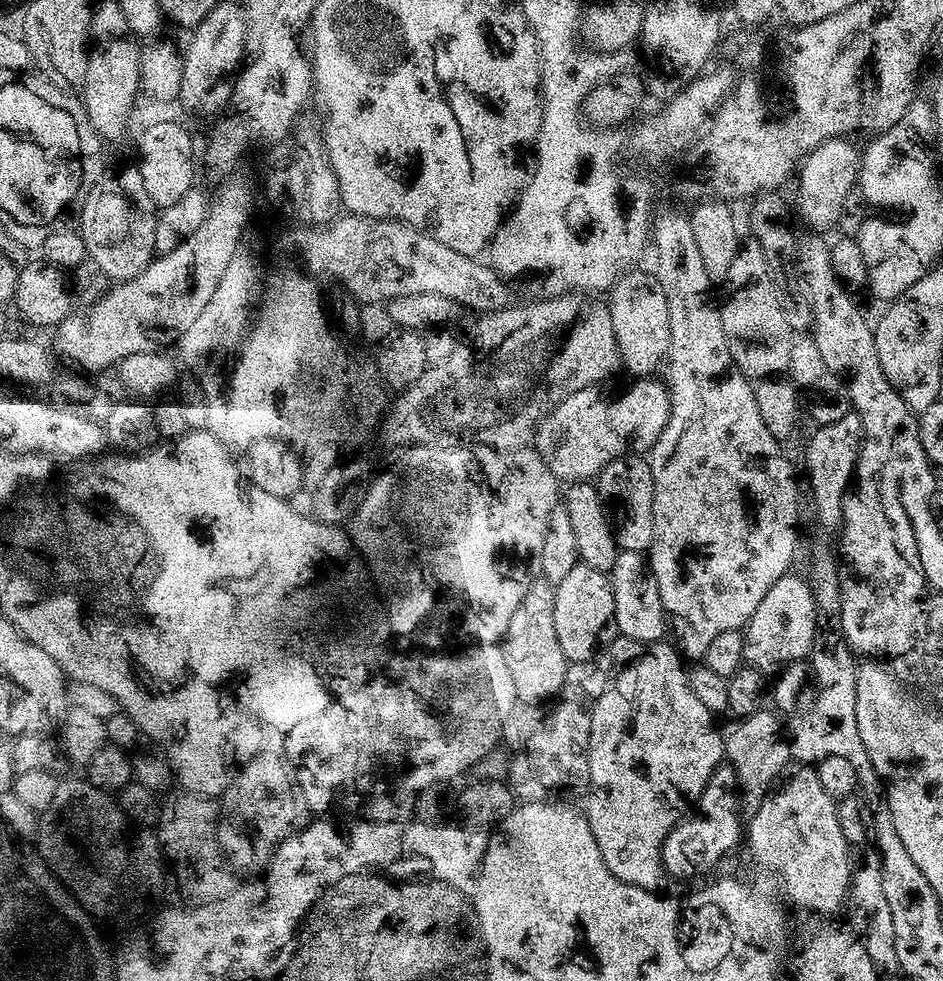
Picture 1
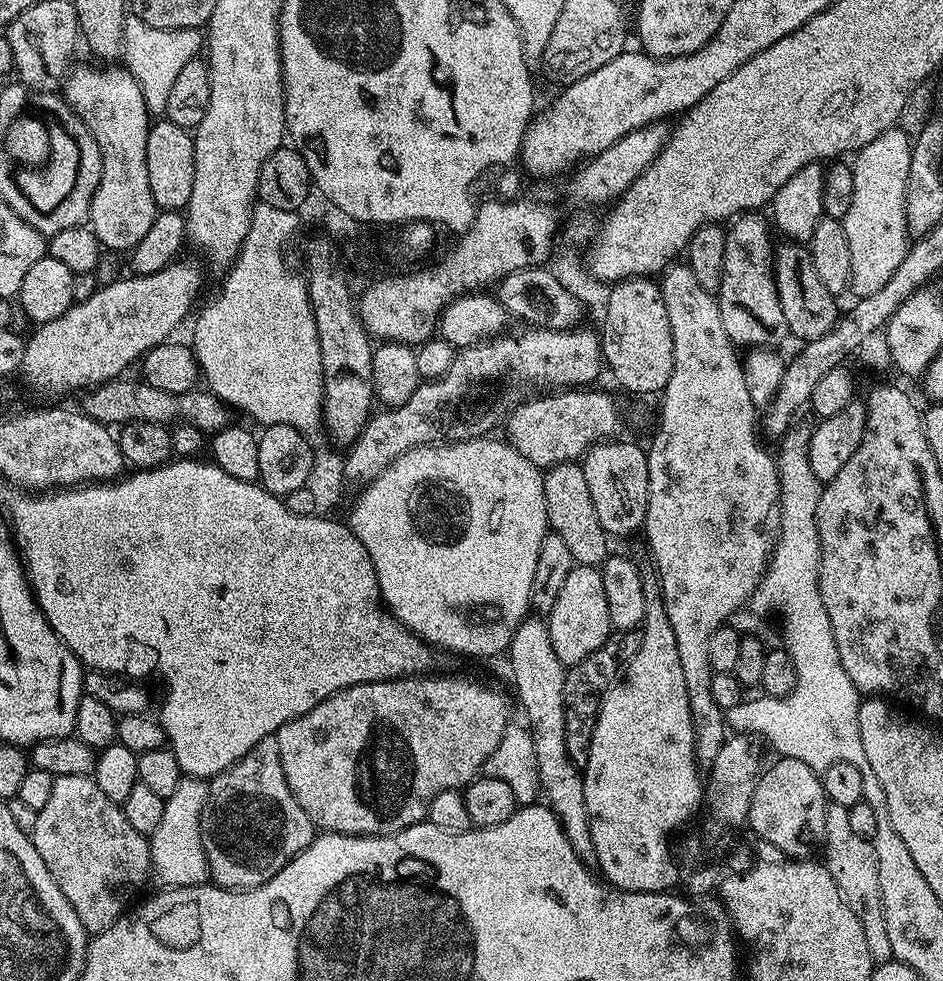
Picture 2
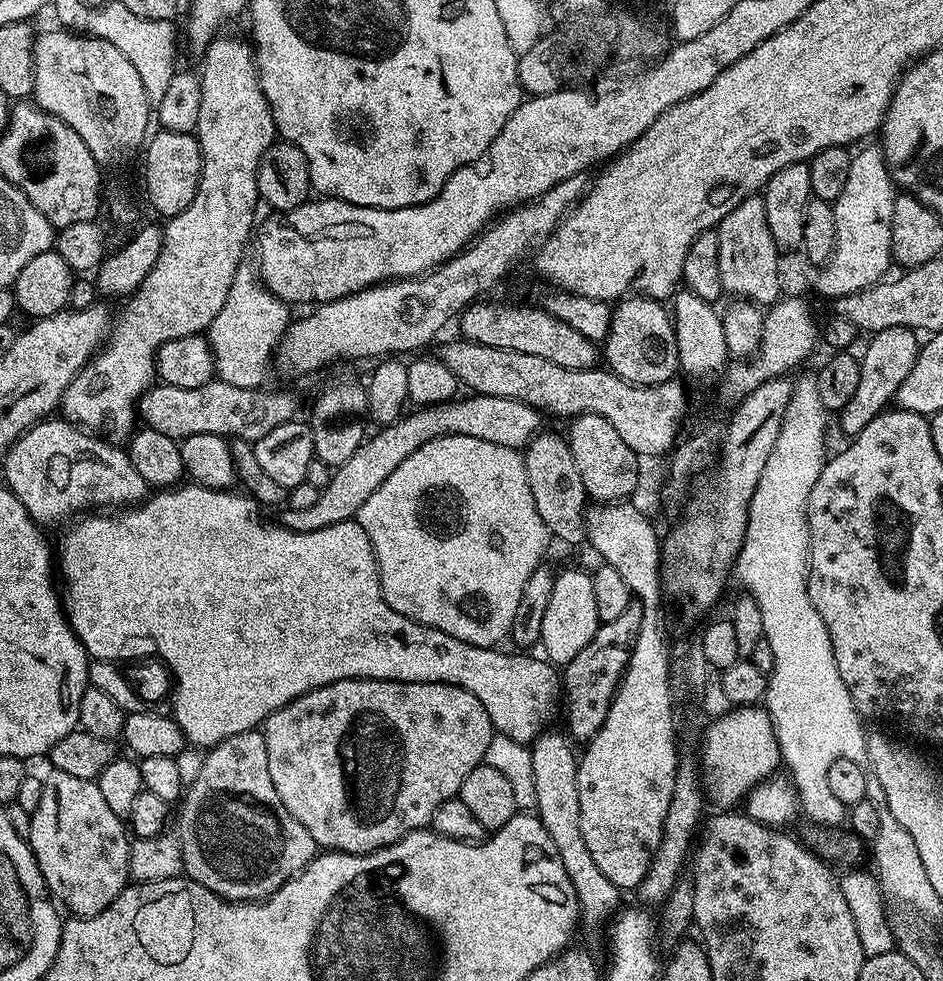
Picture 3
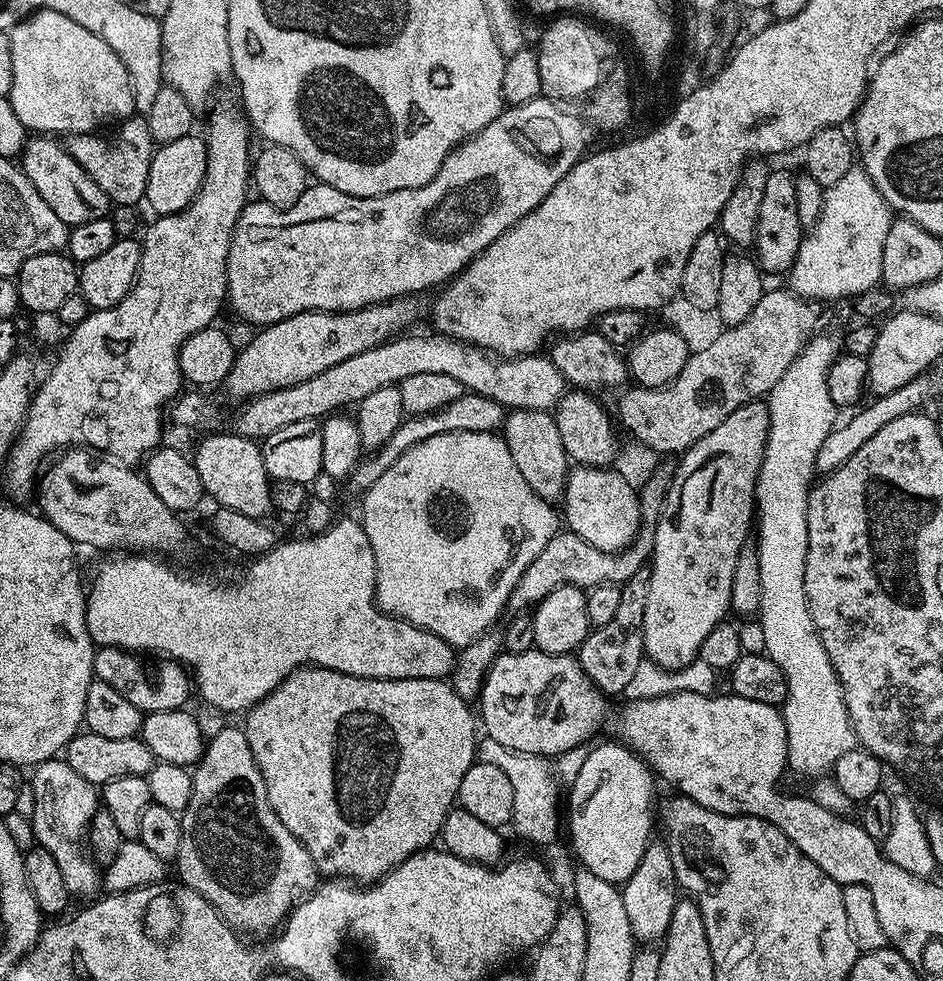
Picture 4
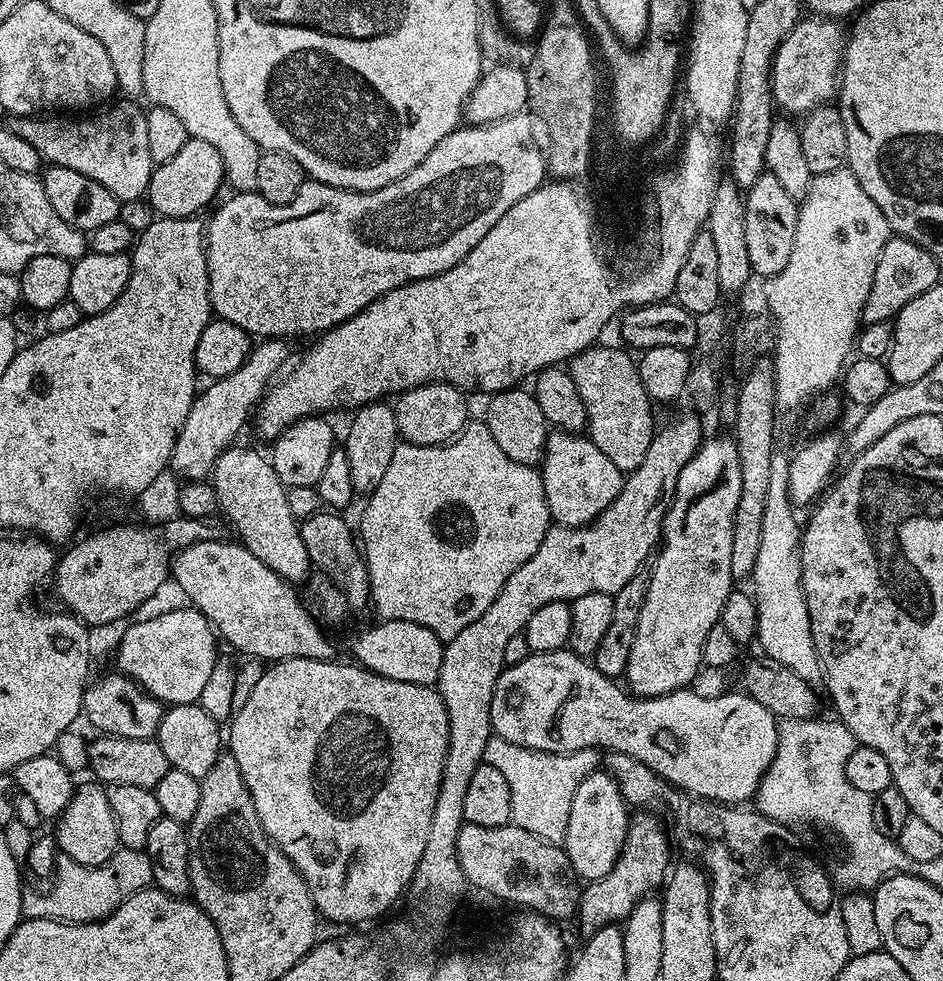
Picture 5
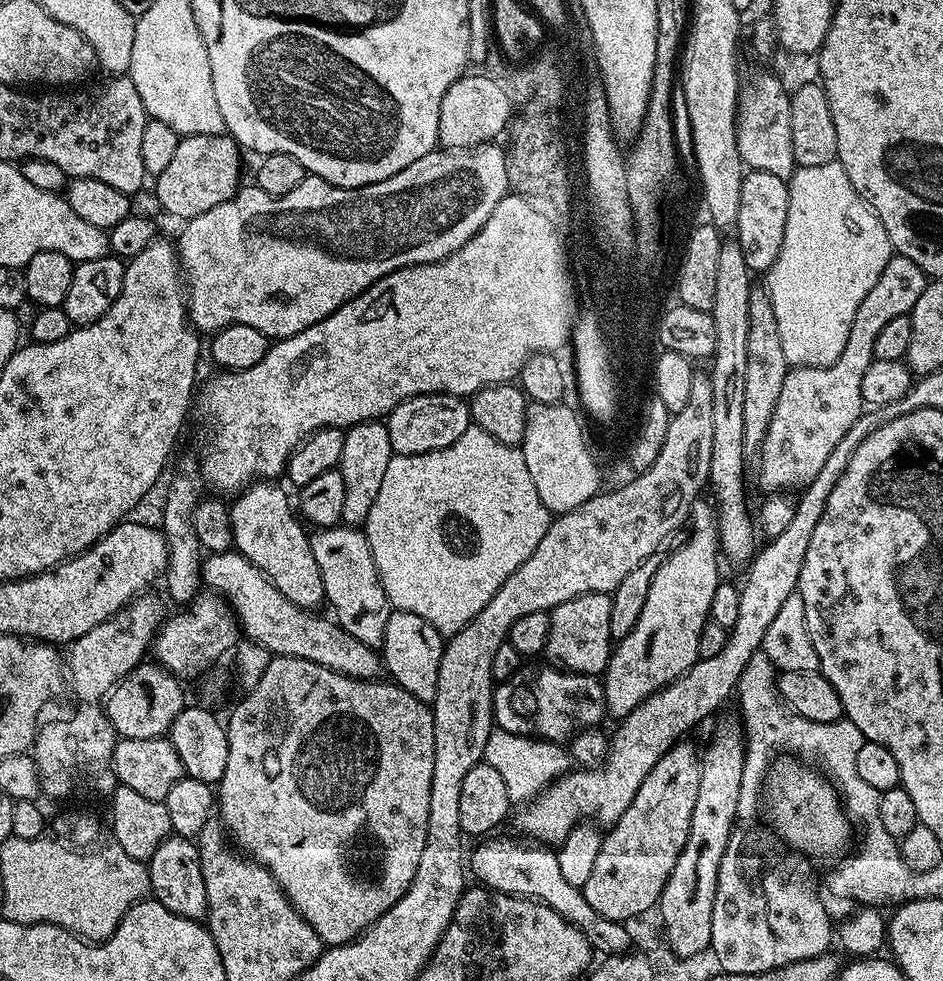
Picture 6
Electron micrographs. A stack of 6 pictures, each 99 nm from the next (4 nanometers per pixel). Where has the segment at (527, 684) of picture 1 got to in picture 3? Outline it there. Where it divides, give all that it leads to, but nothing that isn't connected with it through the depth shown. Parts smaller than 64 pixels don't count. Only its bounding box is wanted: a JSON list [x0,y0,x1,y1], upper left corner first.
[530,731,622,928]

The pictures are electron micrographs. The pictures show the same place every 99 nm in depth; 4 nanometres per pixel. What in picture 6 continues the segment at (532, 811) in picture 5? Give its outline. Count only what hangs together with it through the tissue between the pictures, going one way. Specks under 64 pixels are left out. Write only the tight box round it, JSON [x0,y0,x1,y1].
[483,730,574,802]

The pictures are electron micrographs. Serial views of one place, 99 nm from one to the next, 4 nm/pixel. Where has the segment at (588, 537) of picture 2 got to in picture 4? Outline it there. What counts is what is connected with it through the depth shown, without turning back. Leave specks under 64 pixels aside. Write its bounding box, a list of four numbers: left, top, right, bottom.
[502,408,570,502]

